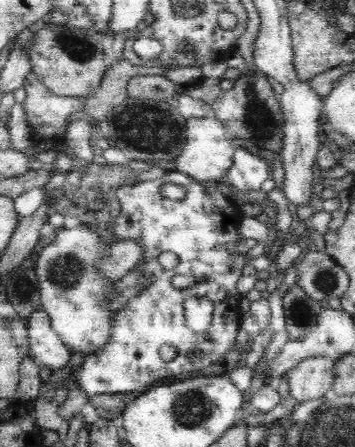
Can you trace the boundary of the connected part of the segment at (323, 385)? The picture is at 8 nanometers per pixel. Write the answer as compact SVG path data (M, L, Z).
M316 355L287 371L289 393L299 402L331 395L335 361Z

